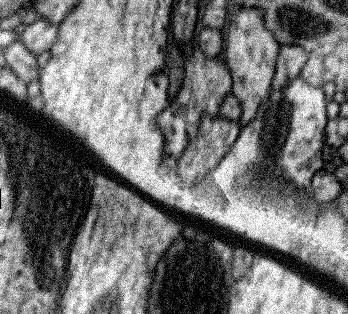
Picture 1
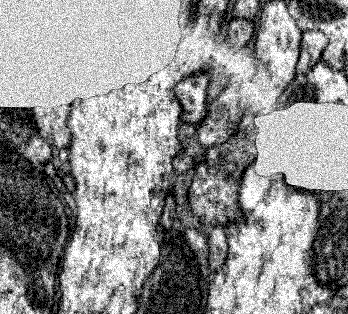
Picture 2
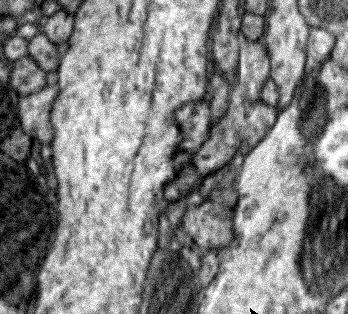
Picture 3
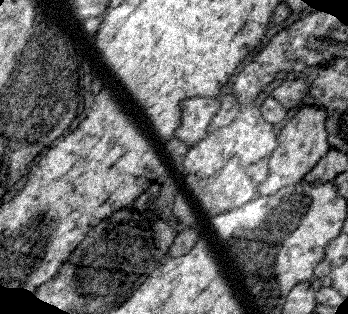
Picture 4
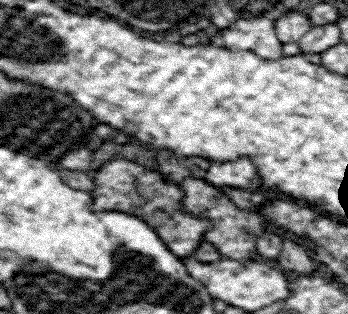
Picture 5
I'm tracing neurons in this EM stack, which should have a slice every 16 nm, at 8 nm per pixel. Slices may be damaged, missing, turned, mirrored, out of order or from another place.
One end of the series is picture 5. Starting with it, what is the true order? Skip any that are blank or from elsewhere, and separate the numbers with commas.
5, 4, 2, 1, 3

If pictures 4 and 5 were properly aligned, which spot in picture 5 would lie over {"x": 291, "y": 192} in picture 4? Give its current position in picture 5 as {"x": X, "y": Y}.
{"x": 200, "y": 292}

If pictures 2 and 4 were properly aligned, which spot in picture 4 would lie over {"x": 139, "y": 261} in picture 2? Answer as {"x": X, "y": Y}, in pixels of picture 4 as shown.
{"x": 110, "y": 197}

